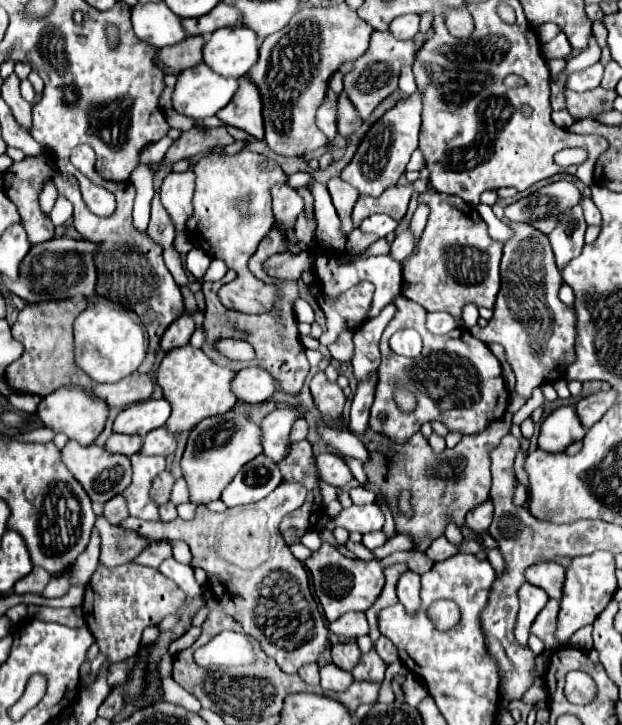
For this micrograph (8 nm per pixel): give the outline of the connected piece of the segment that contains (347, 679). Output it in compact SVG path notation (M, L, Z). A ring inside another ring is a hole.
M326 664L320 668L320 678L322 678L322 690L326 692L346 692L350 688L350 684L354 682L352 674L334 666L334 664Z

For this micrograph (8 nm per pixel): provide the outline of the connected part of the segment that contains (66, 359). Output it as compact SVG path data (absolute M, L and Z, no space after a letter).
M44 300L26 304L26 308L18 314L18 320L12 326L12 336L24 346L24 354L6 368L8 384L22 394L38 394L48 396L60 386L78 384L84 388L92 388L94 382L86 372L82 372L74 362L74 320L88 306L82 300Z

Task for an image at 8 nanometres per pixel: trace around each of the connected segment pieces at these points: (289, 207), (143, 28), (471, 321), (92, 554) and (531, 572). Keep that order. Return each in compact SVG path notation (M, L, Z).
M288 184L272 186L272 208L274 208L274 218L276 224L284 224L288 228L294 228L296 216L304 210L304 200L302 196L290 188Z
M164 2L136 4L132 8L132 26L140 40L156 48L178 44L186 38L182 18L176 16Z
M466 304L462 310L464 328L474 328L478 324L478 308L474 304Z
M94 528L88 548L74 562L74 572L78 572L78 576L74 576L74 584L88 584L92 572L98 566L98 554L100 554L100 534L98 528Z
M538 562L534 566L528 566L526 572L526 582L544 588L546 594L554 600L560 600L562 596L562 580L564 580L564 568L556 562Z

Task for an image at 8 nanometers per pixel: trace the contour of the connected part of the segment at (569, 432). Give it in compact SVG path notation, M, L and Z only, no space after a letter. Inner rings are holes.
M562 406L554 410L540 428L538 446L546 452L564 452L566 446L572 442L582 440L586 434L576 408L574 406Z

